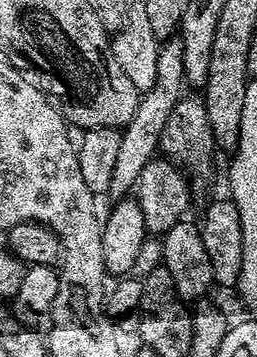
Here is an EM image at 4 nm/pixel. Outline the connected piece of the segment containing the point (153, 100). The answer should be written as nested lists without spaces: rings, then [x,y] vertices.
[[[178,37],[165,39],[161,42],[158,53],[158,69],[154,76],[154,85],[143,92],[140,103],[134,112],[134,117],[123,126],[120,131],[120,144],[118,145],[118,158],[114,164],[114,173],[110,176],[110,185],[107,194],[113,200],[125,198],[128,191],[139,184],[142,177],[142,169],[151,159],[157,158],[160,150],[159,137],[165,128],[166,120],[174,110],[175,103],[185,94],[184,70],[182,69],[182,41]]]

